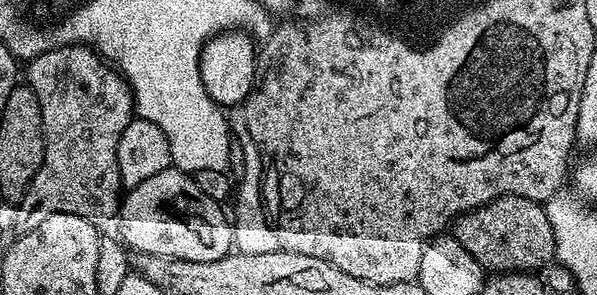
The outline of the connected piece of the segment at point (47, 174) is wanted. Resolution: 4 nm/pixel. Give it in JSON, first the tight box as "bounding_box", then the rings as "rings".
{"bounding_box":[16,45,134,233],"rings":[[[58,45],[27,62],[26,84],[38,95],[44,124],[44,158],[38,175],[30,183],[26,195],[18,203],[16,233],[34,231],[42,219],[59,213],[82,215],[82,219],[103,223],[107,217],[117,216],[122,200],[122,186],[118,169],[118,139],[134,120],[132,88],[119,69],[105,61],[95,48],[86,45]]]}

